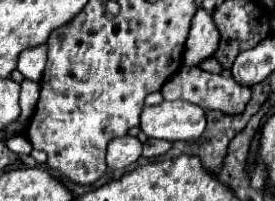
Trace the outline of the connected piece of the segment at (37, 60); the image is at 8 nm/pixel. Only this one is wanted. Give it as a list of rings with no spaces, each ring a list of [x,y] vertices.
[[[47,43],[37,45],[37,47],[33,47],[33,49],[25,49],[25,51],[19,55],[17,69],[19,69],[27,79],[31,79],[31,81],[41,81],[45,63],[47,63]]]

